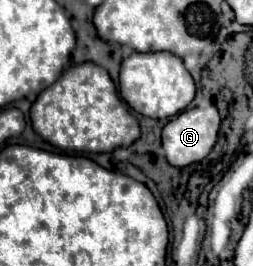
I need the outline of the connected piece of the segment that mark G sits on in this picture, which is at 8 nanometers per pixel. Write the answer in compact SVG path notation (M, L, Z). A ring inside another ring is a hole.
M213 106L189 108L189 110L183 110L181 114L177 114L175 118L171 118L163 128L163 150L165 150L167 162L171 166L179 166L179 168L201 162L215 146L219 126L221 126L221 118L219 118L217 108L213 108Z

